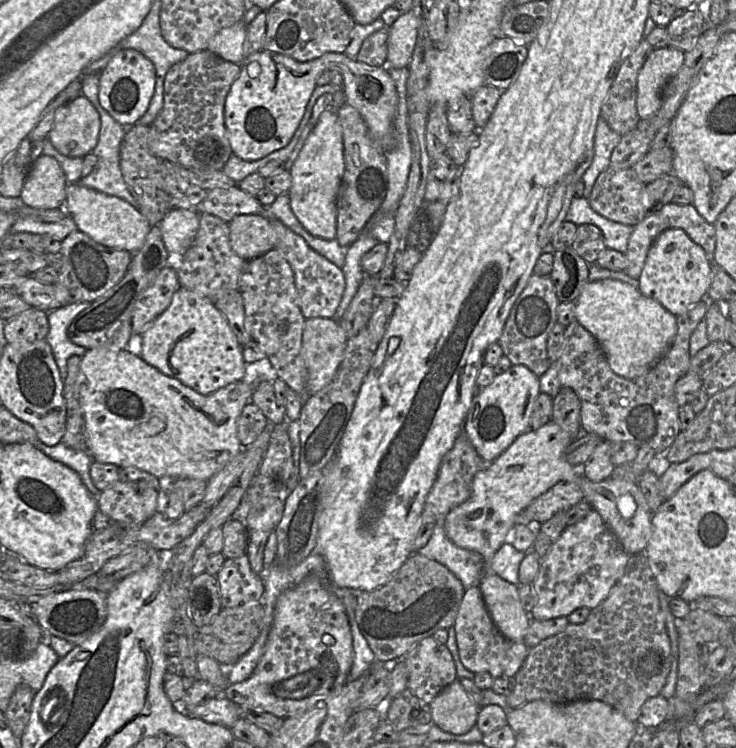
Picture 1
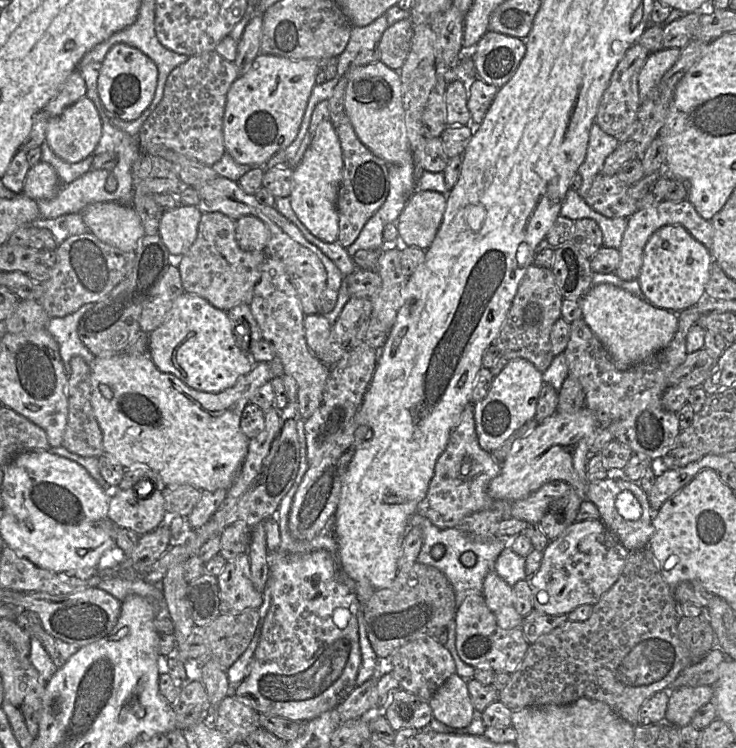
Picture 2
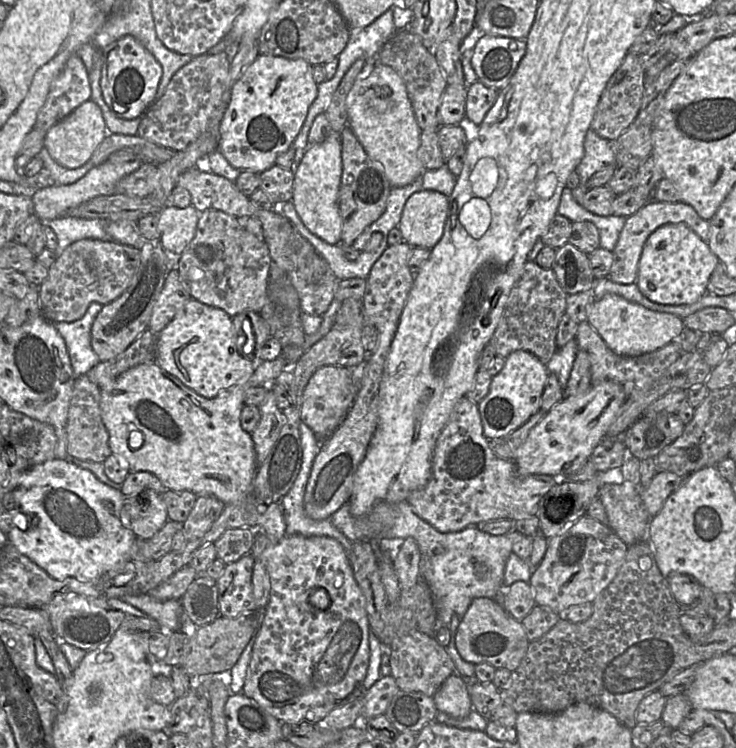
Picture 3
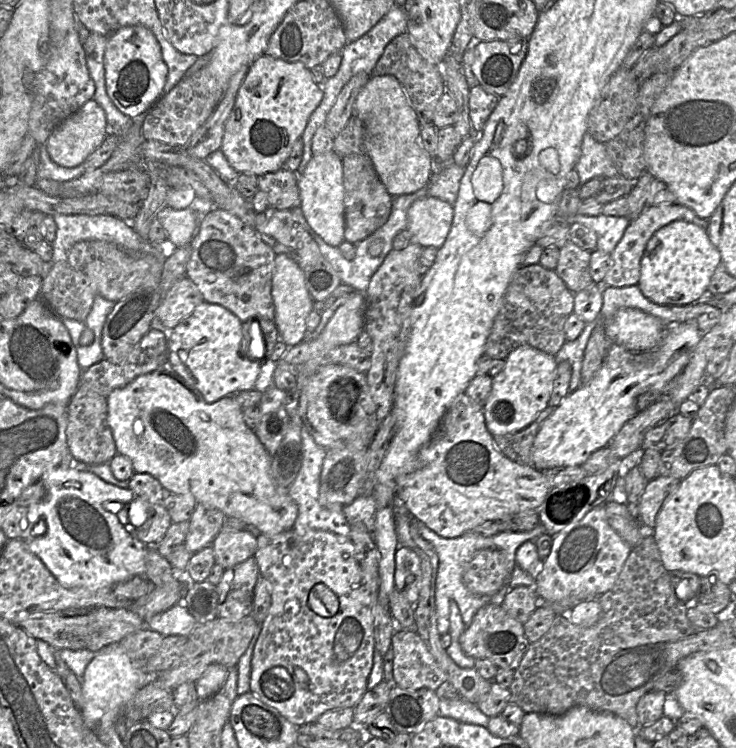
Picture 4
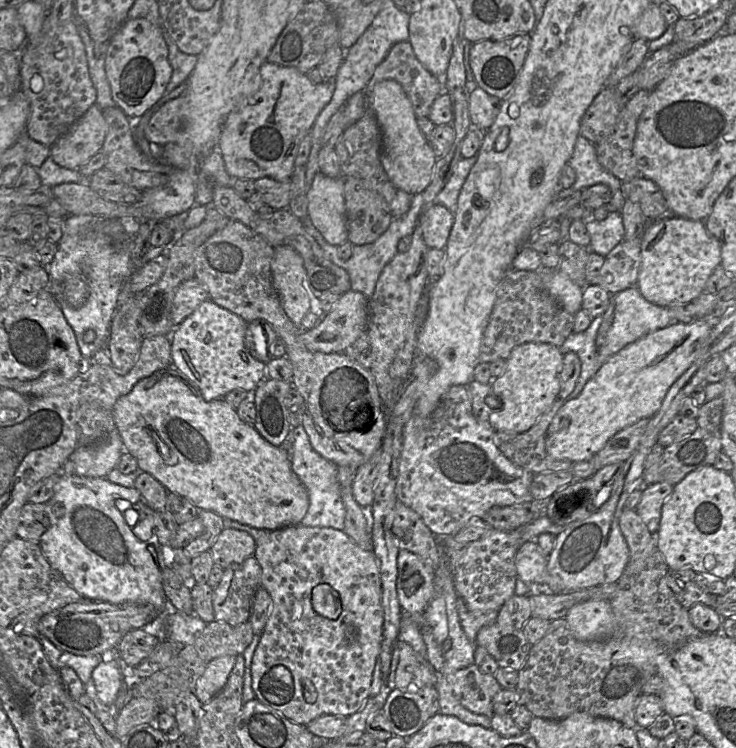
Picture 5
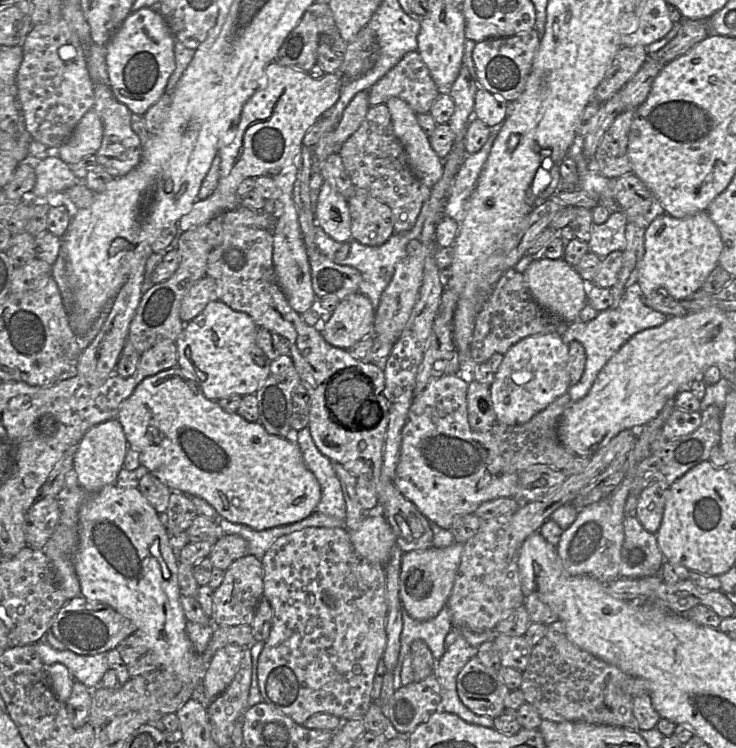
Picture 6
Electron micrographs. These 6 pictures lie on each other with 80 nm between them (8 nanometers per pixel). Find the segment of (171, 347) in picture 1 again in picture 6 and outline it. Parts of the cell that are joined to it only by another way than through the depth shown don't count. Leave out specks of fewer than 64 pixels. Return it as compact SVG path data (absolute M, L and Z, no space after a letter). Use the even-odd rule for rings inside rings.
M222 301L207 304L193 320L186 323L176 340L178 367L194 380L210 400L238 394L252 395L270 374L271 360L256 343L258 326L245 313L232 310Z

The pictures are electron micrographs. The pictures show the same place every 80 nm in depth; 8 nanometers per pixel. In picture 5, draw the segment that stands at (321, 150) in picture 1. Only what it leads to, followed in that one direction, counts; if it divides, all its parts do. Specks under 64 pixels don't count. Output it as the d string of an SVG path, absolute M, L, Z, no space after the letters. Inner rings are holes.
M319 171L307 190L308 217L325 240L335 246L347 240L344 181Z

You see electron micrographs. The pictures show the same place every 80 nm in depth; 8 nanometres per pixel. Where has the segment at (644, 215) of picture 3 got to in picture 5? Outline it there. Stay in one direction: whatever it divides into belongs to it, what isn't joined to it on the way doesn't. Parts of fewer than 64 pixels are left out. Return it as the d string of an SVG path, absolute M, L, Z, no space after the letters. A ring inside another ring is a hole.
M623 239L606 257L598 284L611 295L636 286L641 263L642 239Z

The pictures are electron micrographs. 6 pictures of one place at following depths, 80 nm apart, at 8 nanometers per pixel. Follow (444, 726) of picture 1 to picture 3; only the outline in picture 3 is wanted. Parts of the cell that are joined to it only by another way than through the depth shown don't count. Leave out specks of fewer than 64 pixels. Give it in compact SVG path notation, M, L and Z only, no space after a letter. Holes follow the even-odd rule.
M453 673L433 696L438 711L454 718L465 718L473 709L469 688L465 680Z

